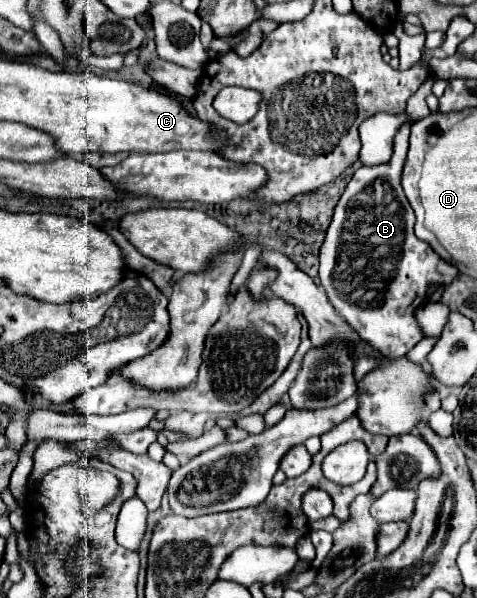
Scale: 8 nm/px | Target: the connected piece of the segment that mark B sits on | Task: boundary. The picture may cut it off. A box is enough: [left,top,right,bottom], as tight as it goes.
[319,120,459,360]

